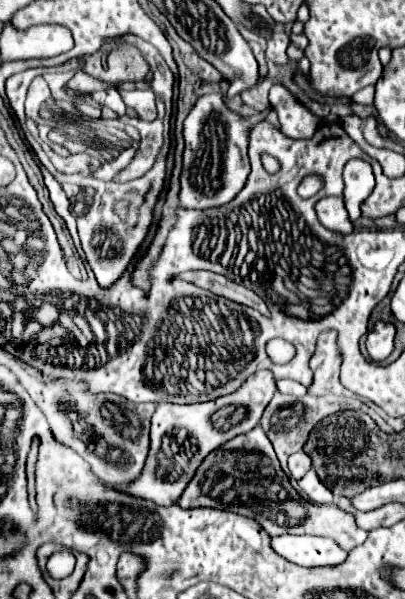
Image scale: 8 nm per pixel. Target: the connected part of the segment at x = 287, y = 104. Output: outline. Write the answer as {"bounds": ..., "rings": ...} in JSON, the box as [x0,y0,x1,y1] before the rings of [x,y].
{"bounds":[270,84,322,139],"rings":[[[282,84],[270,88],[270,104],[278,112],[282,132],[292,139],[310,139],[322,124],[322,120]]]}

